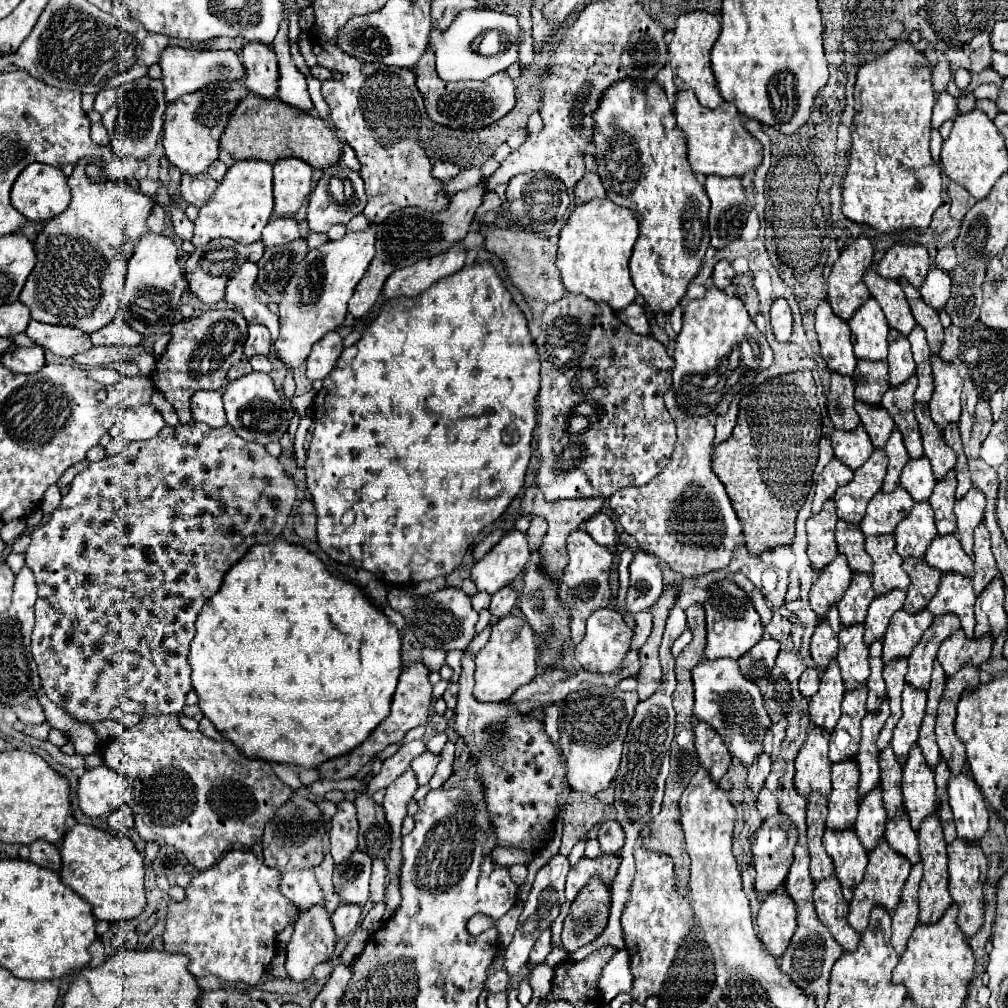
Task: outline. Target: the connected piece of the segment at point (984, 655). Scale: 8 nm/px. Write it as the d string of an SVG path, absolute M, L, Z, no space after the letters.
M960 628L940 644L938 662L946 670L946 676L952 676L954 672L958 672L958 668L962 668L962 664L972 662L980 666L982 662L986 662L992 646L994 640L988 634L984 634L982 638L968 638Z

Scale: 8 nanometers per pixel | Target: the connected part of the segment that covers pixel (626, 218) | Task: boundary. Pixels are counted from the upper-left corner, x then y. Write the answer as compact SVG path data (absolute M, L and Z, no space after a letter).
M590 200L574 208L566 226L560 232L558 260L564 288L572 294L584 294L598 304L608 304L612 310L630 306L638 292L632 284L628 260L638 238L638 220L632 210L614 204L612 200Z

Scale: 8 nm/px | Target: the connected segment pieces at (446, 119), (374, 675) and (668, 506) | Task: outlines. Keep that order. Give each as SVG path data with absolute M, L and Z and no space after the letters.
M430 46L422 56L422 60L418 60L416 64L416 86L424 96L428 118L448 128L480 130L488 124L494 124L514 108L514 82L508 78L506 72L498 72L484 82L448 84L440 80L434 70L434 52L430 52Z
M276 538L272 544L254 544L226 572L224 582L220 590L204 604L202 612L198 614L196 620L196 636L190 644L190 666L192 666L192 686L198 694L198 706L206 718L210 718L216 726L216 730L230 740L234 746L244 752L248 758L260 758L268 762L286 762L286 764L296 764L302 768L316 768L318 764L350 752L354 746L362 744L368 734L390 714L390 702L392 694L398 684L398 676L402 672L402 660L400 660L400 632L398 628L384 616L382 610L374 608L372 602L360 592L356 584L344 582L328 572L322 560L308 552L302 546L288 544L282 538Z
M672 390L664 394L664 402L678 432L670 464L646 486L628 486L612 494L610 508L622 528L636 538L640 550L654 554L682 576L698 578L730 564L732 552L742 540L742 524L722 482L710 468L714 424L704 416L684 416L674 402Z

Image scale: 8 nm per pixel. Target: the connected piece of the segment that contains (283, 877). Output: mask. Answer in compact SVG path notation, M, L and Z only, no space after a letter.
M308 868L280 874L278 890L282 896L292 900L300 910L324 902L322 890L314 878L314 870L308 870Z

